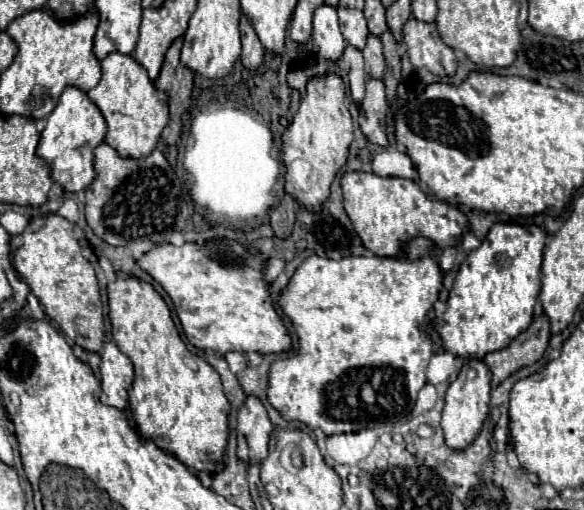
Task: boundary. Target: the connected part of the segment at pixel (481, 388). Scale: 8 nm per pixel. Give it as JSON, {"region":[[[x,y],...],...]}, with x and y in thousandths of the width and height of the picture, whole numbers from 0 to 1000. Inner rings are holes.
{"region":[[[801,704],[795,708],[781,747],[771,751],[764,767],[764,794],[757,806],[757,825],[753,837],[764,857],[764,873],[771,880],[795,880],[801,876],[812,857],[818,853],[836,806],[839,806],[839,743],[842,727],[825,704]]]}

